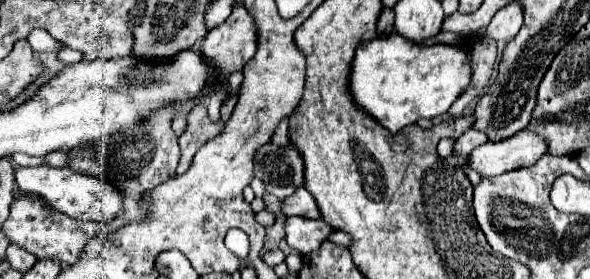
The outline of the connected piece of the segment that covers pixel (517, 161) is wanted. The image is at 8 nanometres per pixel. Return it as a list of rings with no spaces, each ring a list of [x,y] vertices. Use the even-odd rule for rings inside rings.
[[[524,129],[500,143],[488,141],[476,147],[470,153],[468,163],[458,165],[456,169],[464,171],[464,175],[468,175],[470,171],[478,171],[482,177],[500,175],[500,173],[506,173],[518,167],[534,165],[546,153],[544,145],[546,145],[544,139]]]

